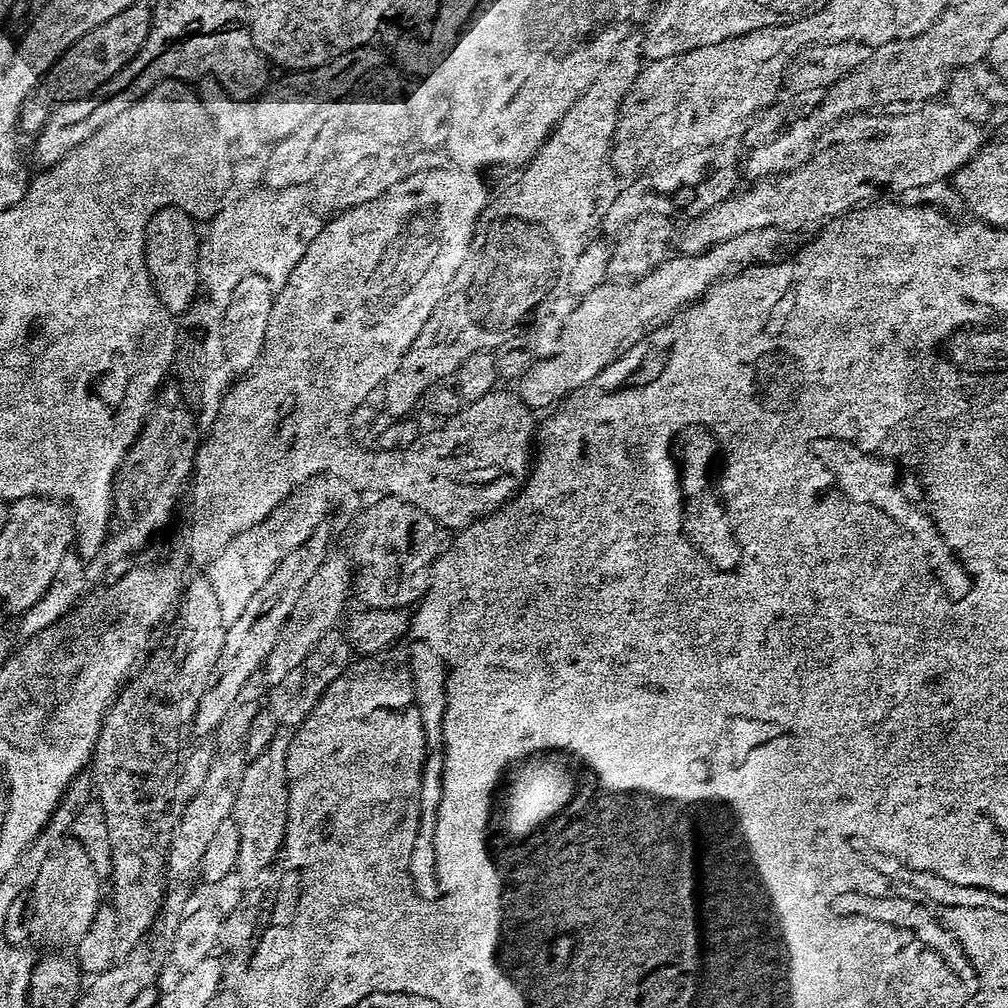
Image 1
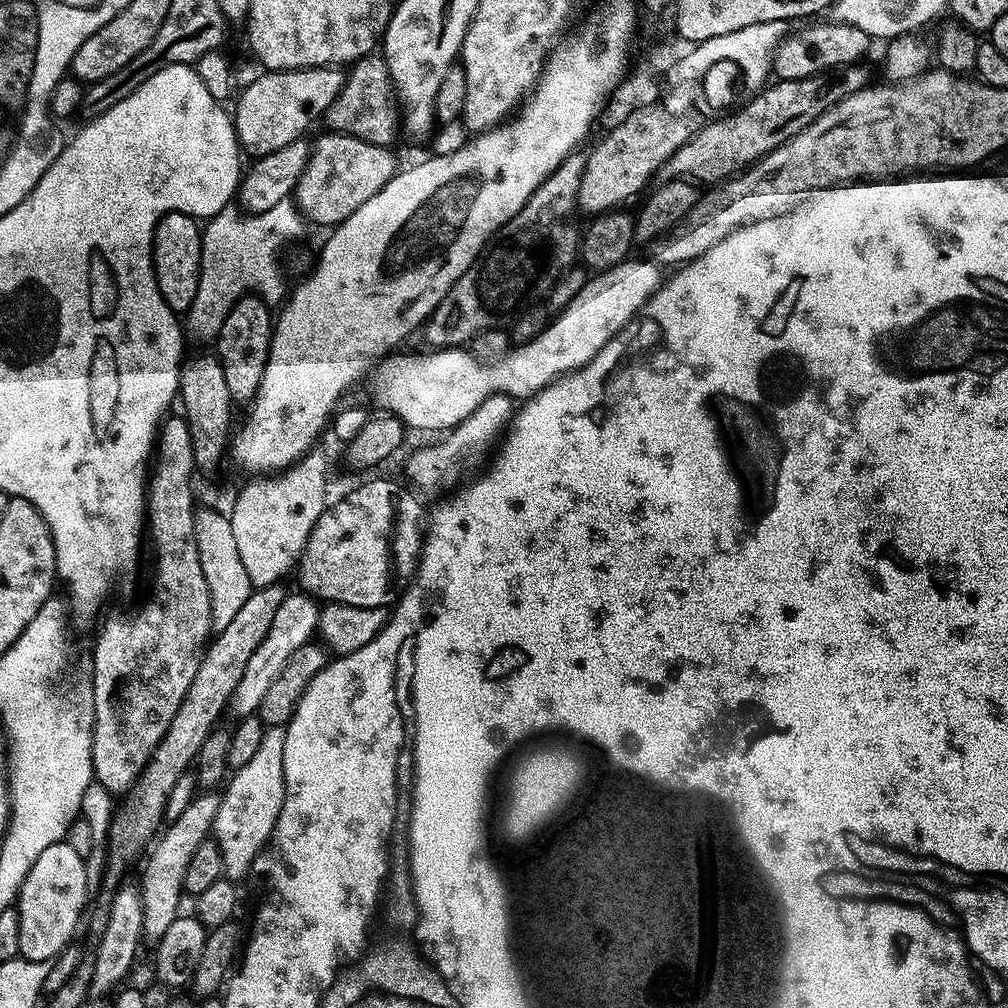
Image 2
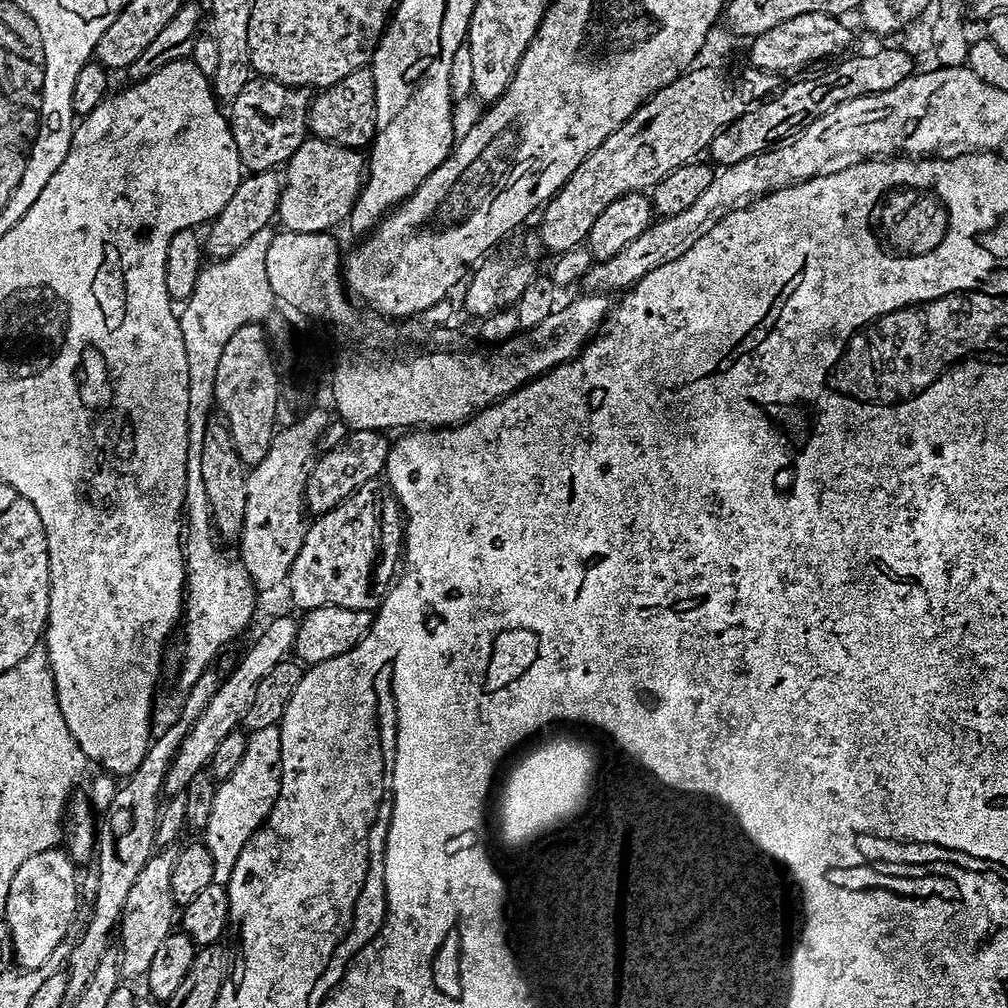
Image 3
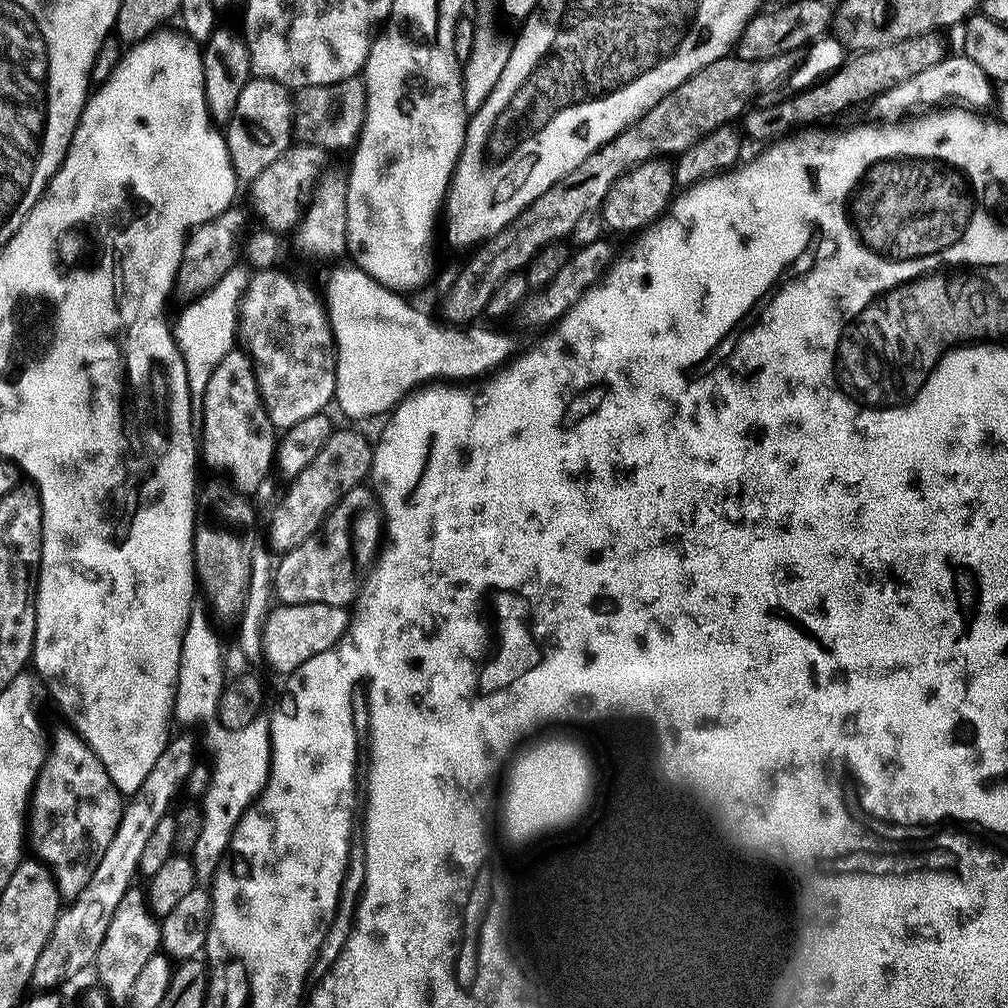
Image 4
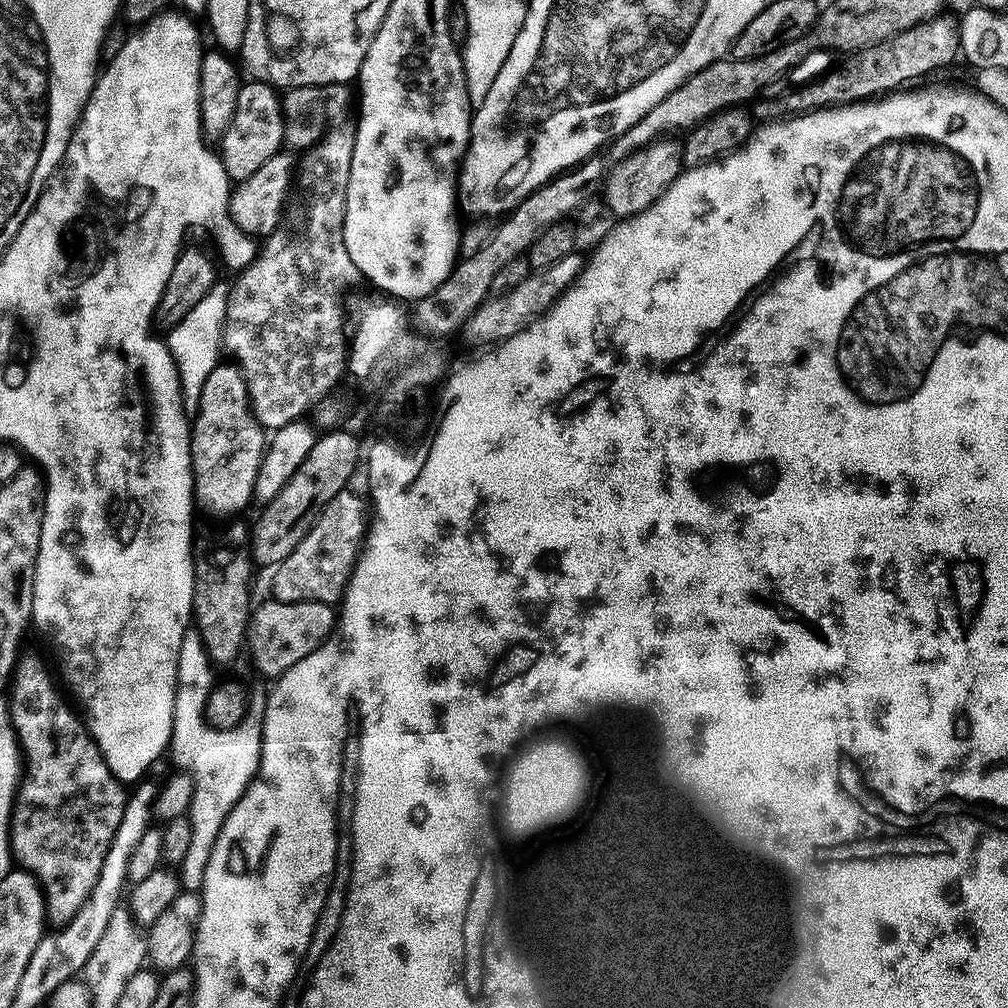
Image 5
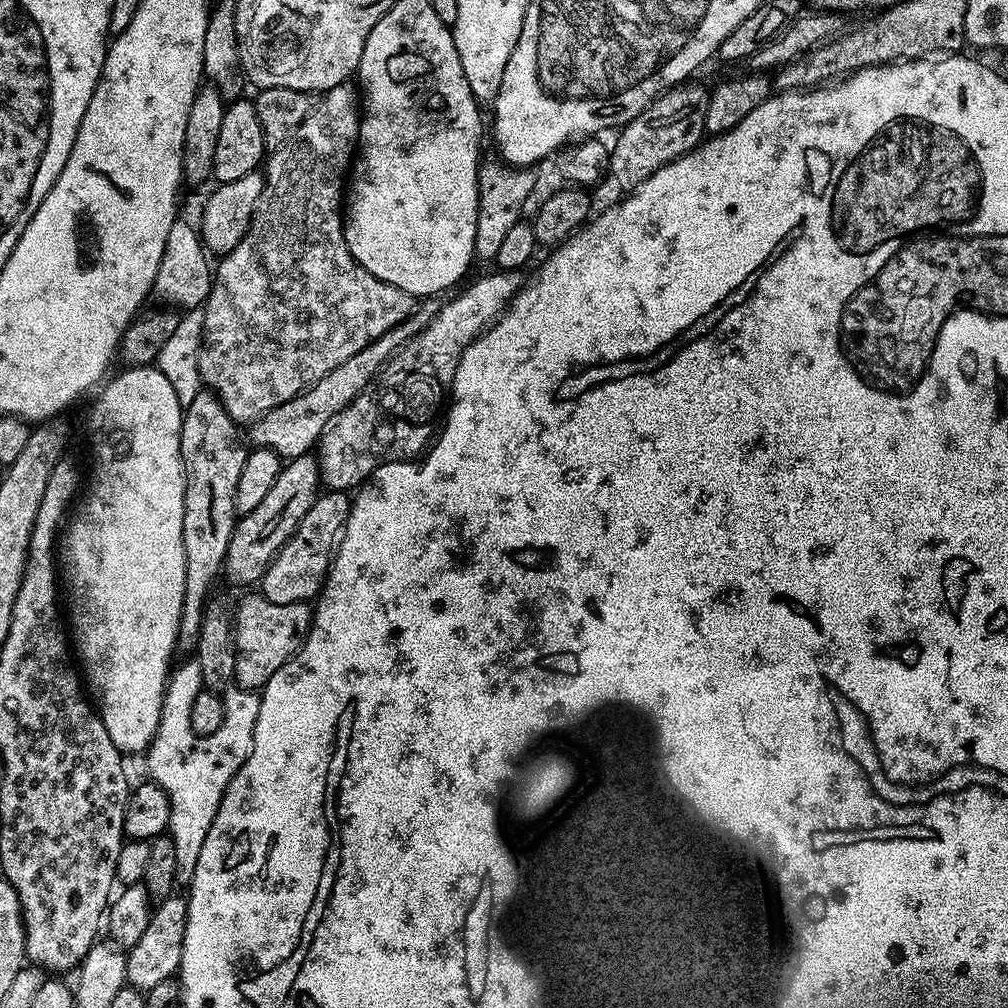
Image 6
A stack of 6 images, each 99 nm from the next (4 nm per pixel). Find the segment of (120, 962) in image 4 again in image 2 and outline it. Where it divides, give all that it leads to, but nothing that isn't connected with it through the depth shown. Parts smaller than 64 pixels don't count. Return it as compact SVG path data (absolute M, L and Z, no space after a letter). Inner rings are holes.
M208 790L193 796L190 806L186 806L186 810L178 814L178 818L171 820L151 845L142 864L144 877L138 883L138 891L144 902L144 934L149 941L160 940L162 934L166 934L170 922L174 922L181 911L180 896L184 892L186 866L190 866L194 850L198 850L198 846L209 839L216 823L219 805L220 796L215 791Z

